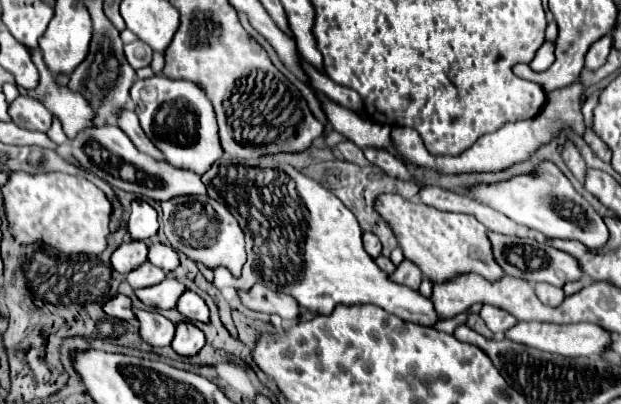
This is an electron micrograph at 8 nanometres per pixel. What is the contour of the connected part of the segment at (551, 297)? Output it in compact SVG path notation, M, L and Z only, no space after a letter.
M537 283L535 285L535 293L537 297L545 303L545 305L551 305L551 307L557 307L565 295L563 295L563 289L555 287L555 285L549 285L549 283Z

